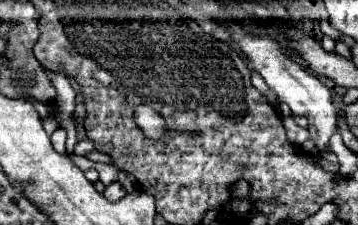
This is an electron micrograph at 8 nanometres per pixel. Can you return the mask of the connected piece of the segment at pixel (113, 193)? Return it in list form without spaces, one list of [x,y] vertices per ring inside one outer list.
[[[111,182],[111,184],[105,188],[105,192],[103,192],[103,196],[105,196],[109,202],[116,202],[126,194],[127,190],[125,190],[119,182]]]

